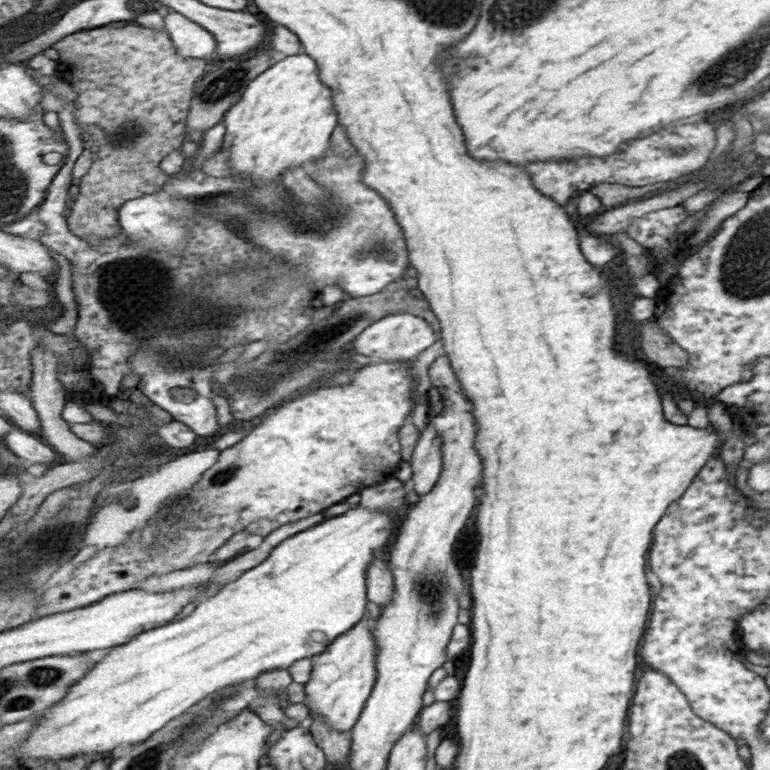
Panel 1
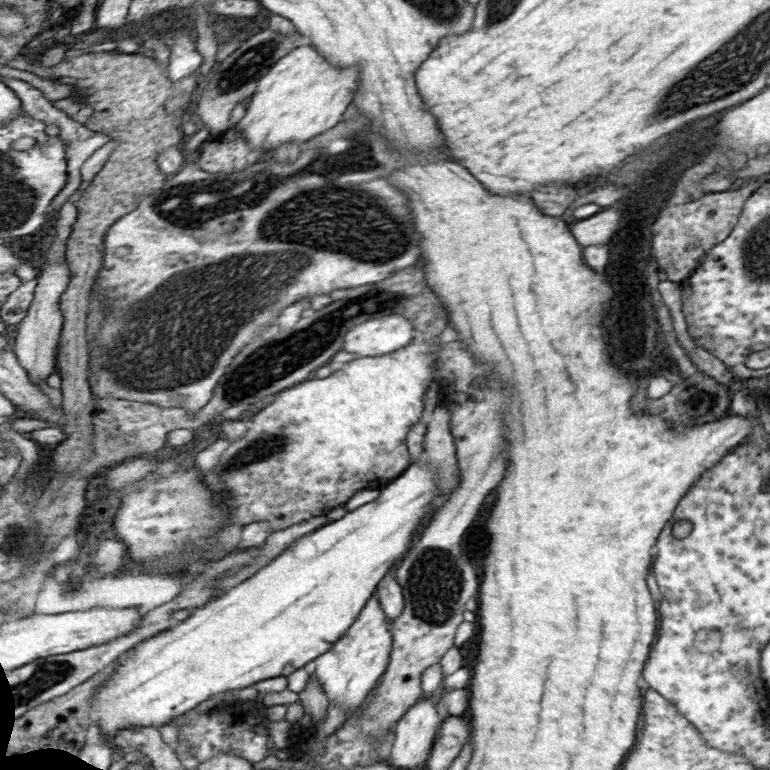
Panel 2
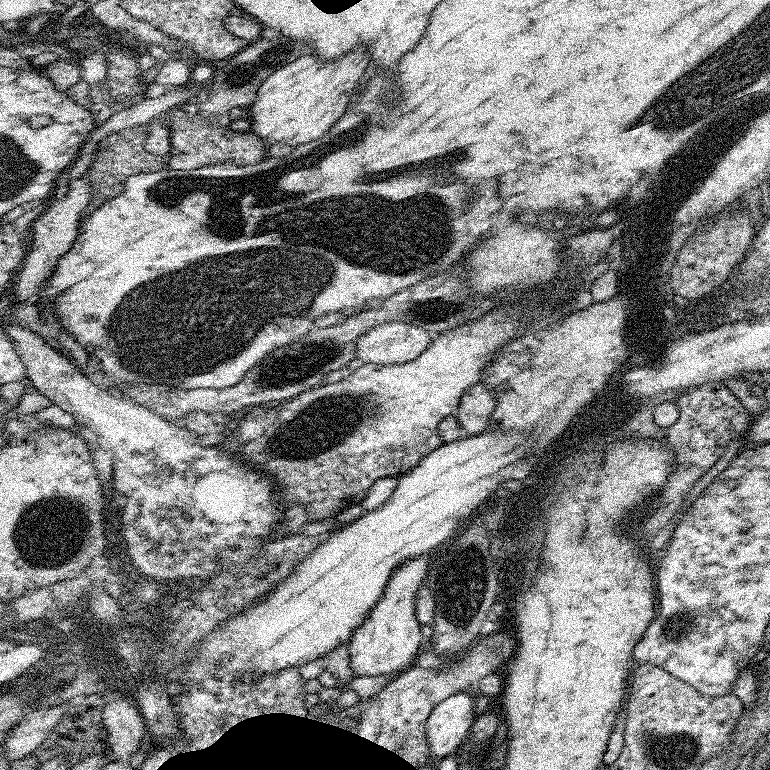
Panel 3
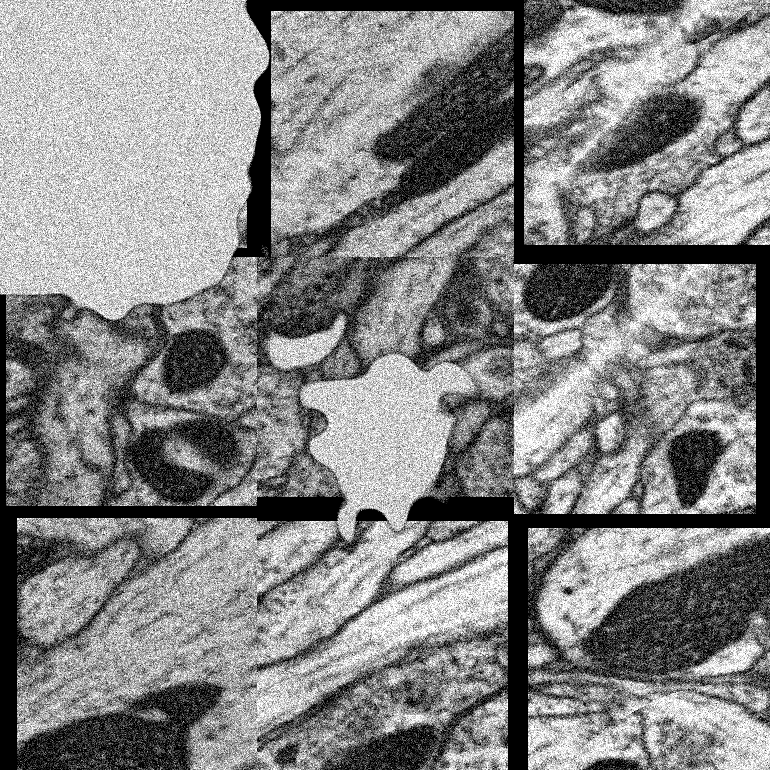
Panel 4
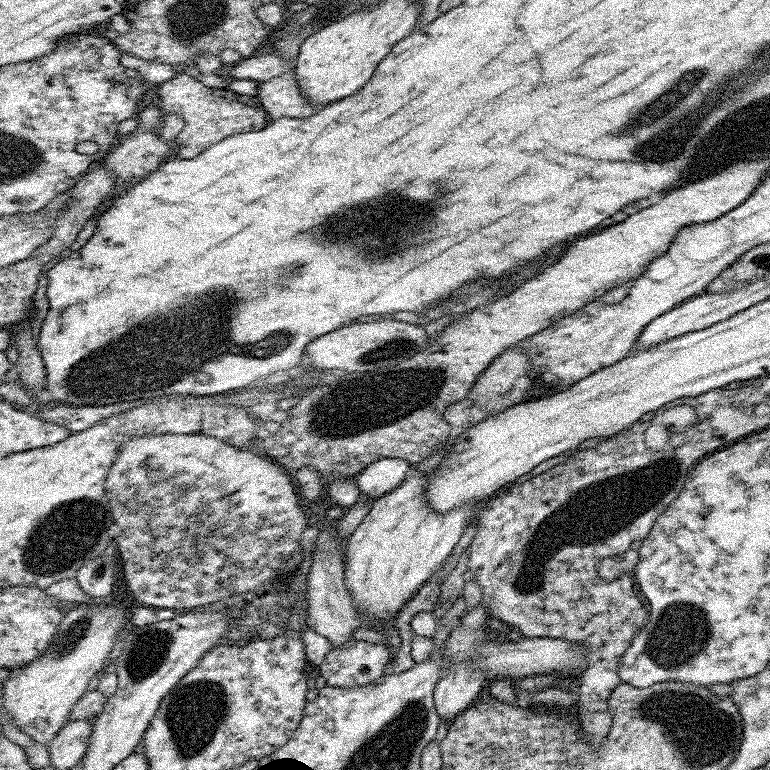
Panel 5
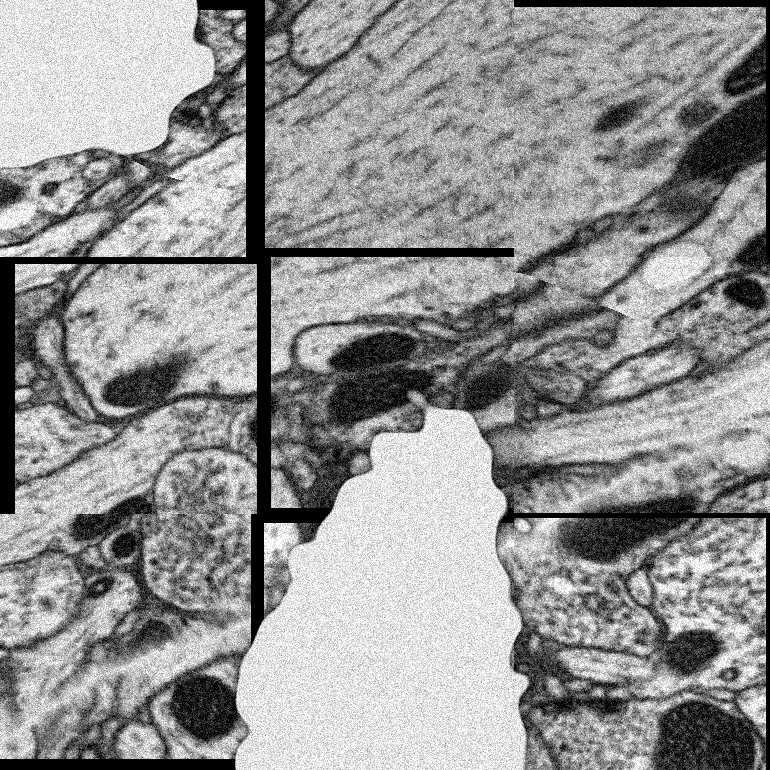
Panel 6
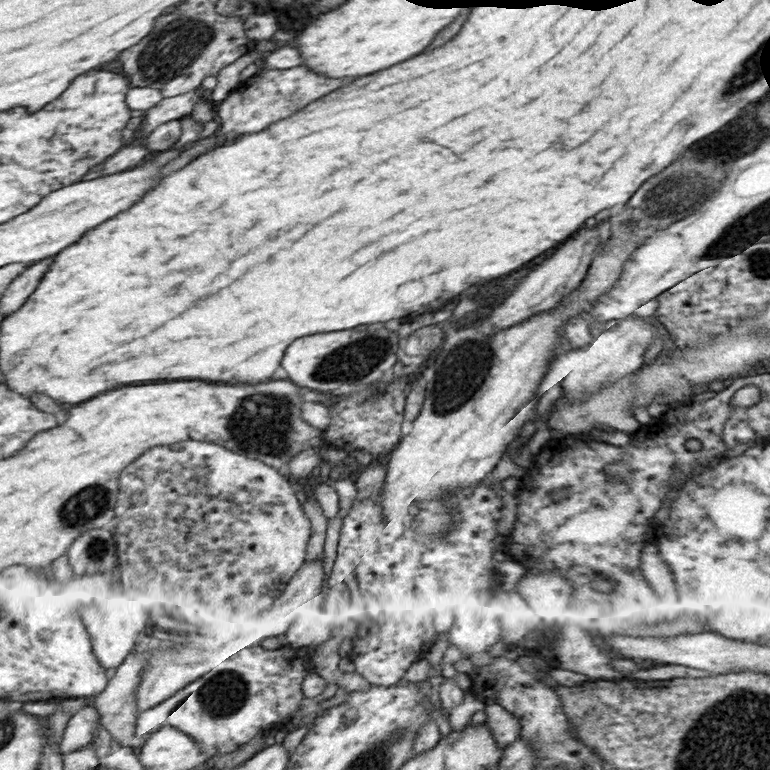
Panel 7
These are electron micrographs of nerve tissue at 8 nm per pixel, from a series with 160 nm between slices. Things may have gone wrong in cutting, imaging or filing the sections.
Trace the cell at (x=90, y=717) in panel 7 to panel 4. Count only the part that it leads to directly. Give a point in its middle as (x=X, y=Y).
(x=563, y=494)

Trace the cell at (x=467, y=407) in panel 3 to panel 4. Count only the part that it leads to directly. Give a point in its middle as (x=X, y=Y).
(x=756, y=121)

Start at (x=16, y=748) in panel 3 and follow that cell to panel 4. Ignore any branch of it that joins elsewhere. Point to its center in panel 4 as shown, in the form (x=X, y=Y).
(x=582, y=444)

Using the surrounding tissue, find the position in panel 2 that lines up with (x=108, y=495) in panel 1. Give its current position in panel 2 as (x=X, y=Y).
(x=90, y=498)

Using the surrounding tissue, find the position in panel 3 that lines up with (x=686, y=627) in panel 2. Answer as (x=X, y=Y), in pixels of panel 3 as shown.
(x=684, y=599)

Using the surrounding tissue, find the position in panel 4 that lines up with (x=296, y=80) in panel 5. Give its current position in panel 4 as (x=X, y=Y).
(x=30, y=608)

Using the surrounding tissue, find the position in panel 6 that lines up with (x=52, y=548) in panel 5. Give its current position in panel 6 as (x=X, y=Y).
(x=82, y=525)

